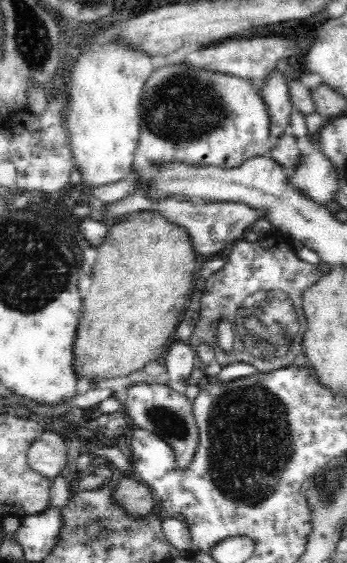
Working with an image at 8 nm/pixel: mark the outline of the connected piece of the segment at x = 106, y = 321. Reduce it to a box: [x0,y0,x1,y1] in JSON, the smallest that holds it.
[75,210,196,379]

